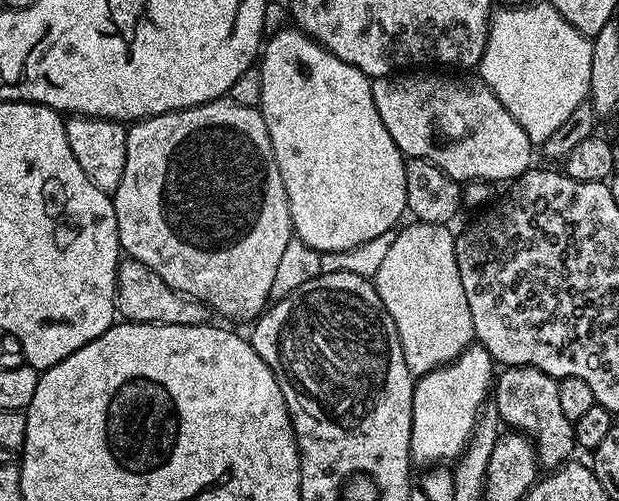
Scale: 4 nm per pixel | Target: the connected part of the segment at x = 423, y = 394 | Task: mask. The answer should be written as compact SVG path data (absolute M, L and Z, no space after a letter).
M474 342L463 350L463 354L456 356L453 363L431 370L425 376L416 377L413 385L411 446L409 447L409 458L414 465L437 466L442 462L456 461L461 455L471 438L481 407L490 399L491 389L495 384L493 368L495 369L495 361L492 354L482 344Z

